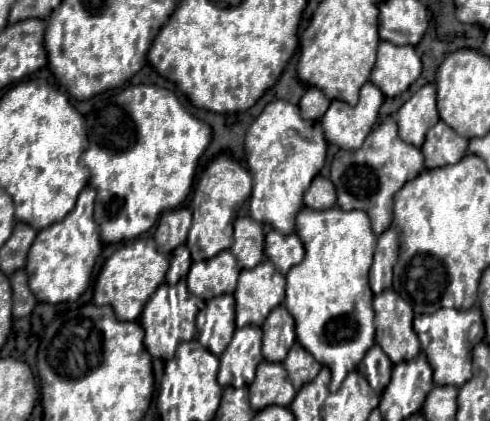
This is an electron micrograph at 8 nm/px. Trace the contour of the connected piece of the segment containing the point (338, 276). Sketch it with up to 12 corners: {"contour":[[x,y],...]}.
{"contour":[[362,210],[296,216],[298,342],[330,392],[374,344],[376,236]]}

